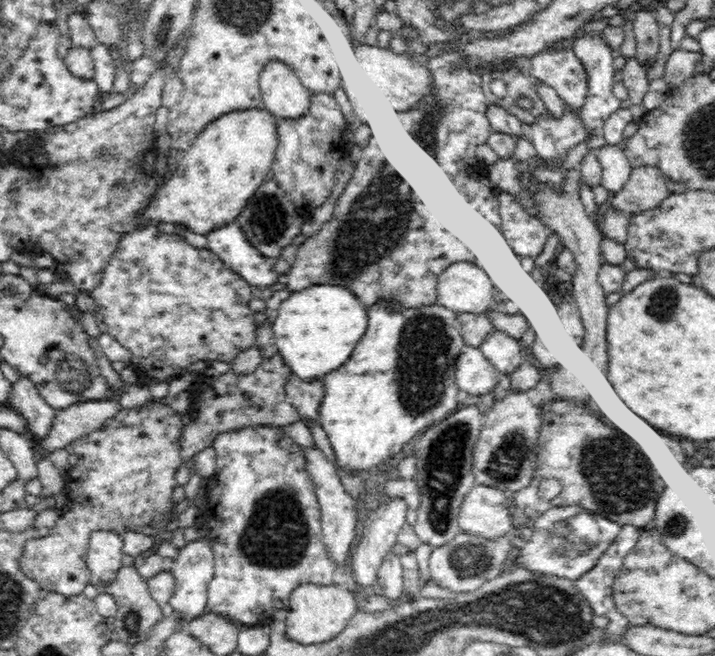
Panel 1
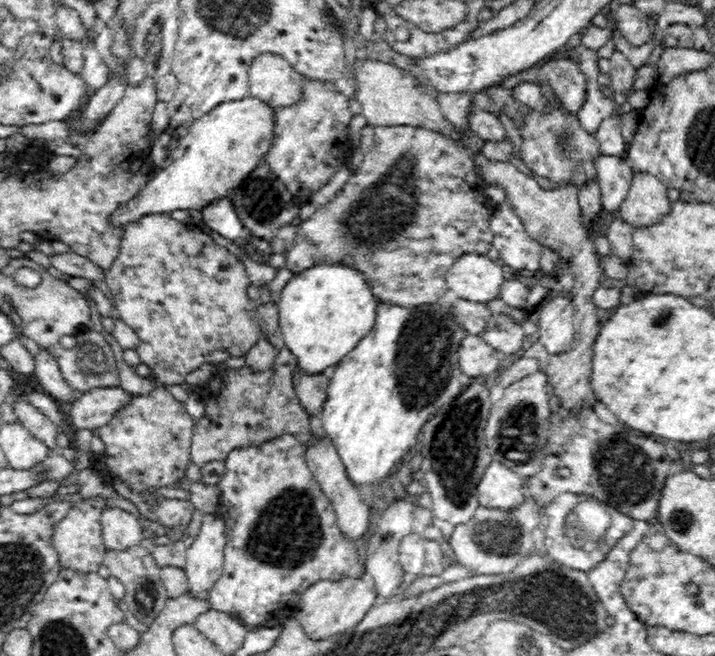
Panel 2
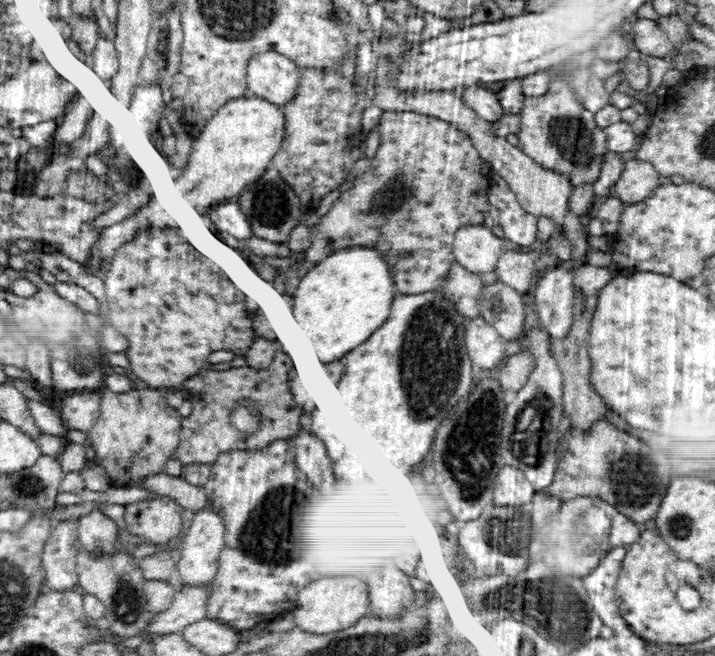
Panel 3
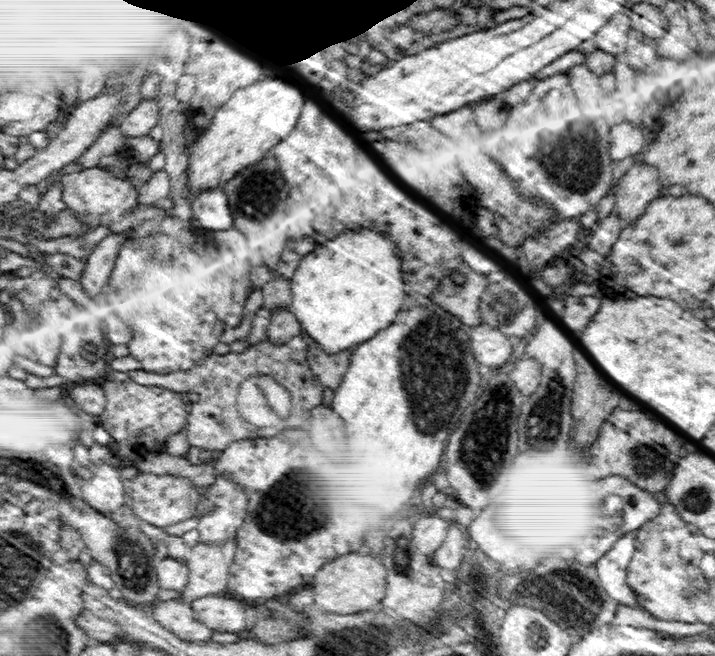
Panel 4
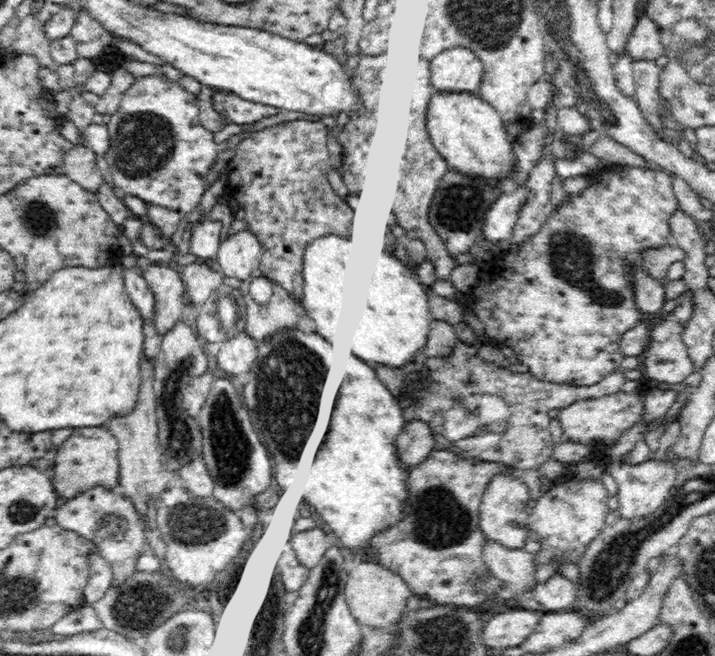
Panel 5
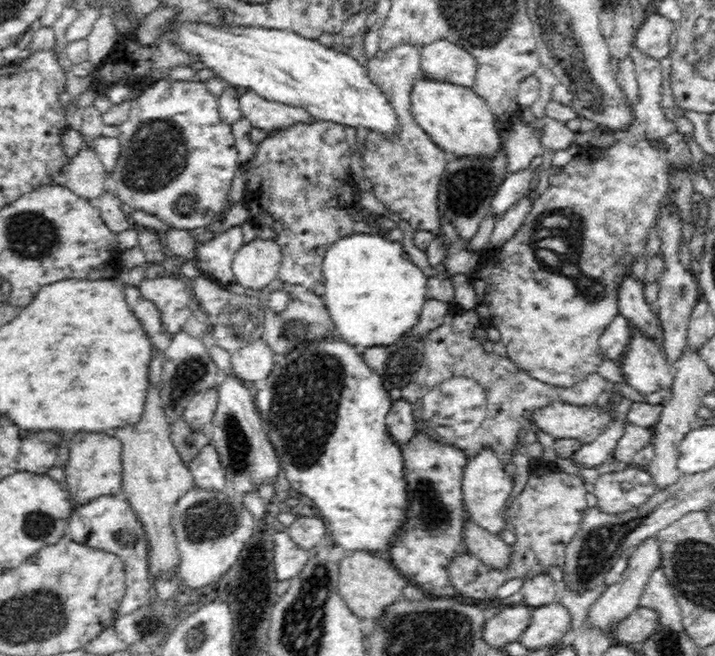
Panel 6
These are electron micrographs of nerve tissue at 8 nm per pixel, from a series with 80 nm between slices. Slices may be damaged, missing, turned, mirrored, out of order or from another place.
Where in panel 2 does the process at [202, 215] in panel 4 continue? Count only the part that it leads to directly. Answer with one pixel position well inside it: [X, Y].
[219, 214]

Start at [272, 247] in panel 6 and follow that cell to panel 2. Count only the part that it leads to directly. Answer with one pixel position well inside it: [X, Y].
[476, 278]

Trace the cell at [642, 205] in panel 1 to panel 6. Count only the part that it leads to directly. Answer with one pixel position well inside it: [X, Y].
[85, 175]

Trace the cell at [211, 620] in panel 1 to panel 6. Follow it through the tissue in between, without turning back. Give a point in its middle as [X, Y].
[505, 627]

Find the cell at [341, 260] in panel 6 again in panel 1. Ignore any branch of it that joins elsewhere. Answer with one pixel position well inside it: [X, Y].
[320, 324]

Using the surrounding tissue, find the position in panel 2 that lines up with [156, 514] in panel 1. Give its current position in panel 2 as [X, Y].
[170, 508]

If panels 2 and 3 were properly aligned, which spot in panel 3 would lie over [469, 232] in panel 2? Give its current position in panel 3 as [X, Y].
[471, 206]

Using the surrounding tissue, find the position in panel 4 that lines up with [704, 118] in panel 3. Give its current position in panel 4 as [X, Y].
[714, 108]

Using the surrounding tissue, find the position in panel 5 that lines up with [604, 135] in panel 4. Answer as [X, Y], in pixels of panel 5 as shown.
[112, 130]

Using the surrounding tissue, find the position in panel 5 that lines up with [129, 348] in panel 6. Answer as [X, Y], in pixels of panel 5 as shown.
[130, 341]

